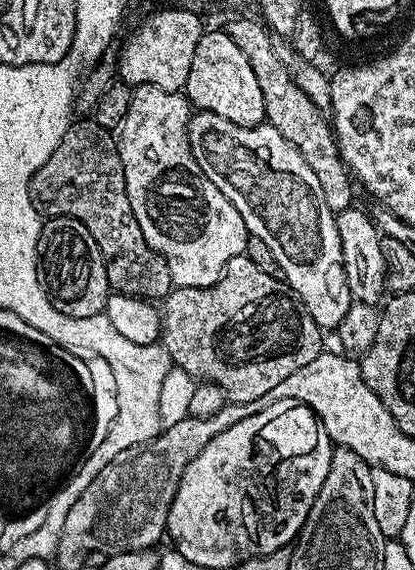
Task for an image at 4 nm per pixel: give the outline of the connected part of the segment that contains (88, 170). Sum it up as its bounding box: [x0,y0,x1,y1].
[30,121,174,301]

